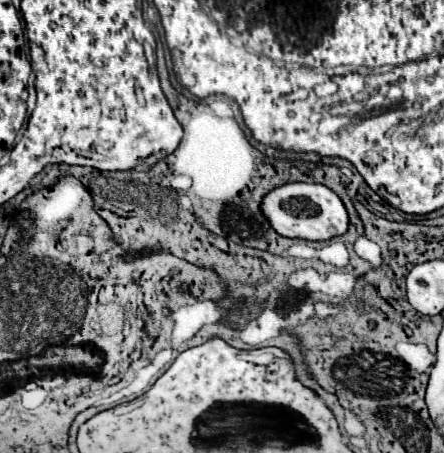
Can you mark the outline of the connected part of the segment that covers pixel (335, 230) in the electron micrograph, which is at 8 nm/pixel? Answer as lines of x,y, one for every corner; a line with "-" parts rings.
287,183
271,189
261,201
261,213
271,223
271,227
287,239
327,241
343,235
349,225
349,215
341,199
319,183

